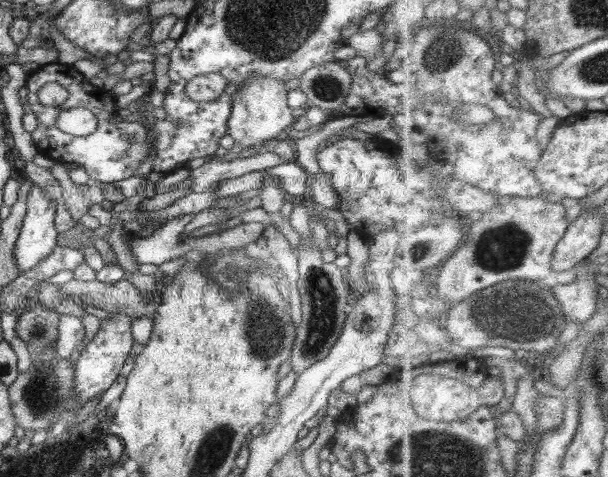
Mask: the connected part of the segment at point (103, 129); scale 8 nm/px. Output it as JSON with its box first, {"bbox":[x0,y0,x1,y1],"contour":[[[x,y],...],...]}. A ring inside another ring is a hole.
{"bbox":[24,62,154,183],"contour":[[[58,62],[40,66],[27,78],[24,87],[29,90],[27,94],[28,102],[38,120],[38,127],[31,132],[31,137],[40,153],[64,164],[81,164],[91,180],[100,183],[127,180],[127,178],[138,174],[137,168],[149,156],[149,150],[154,144],[151,143],[151,134],[149,134],[148,128],[142,122],[130,123],[118,119],[114,94],[111,94],[105,88],[99,89],[97,86],[90,84],[73,65],[69,66]],[[51,82],[63,86],[69,92],[67,100],[59,106],[45,106],[38,101],[38,90]],[[70,108],[90,110],[98,120],[96,131],[89,136],[73,136],[73,134],[59,130],[56,125],[58,114],[62,110],[69,110]],[[127,137],[131,137],[134,143],[129,144],[126,141]]]}

